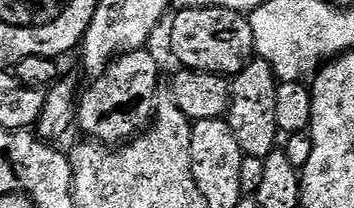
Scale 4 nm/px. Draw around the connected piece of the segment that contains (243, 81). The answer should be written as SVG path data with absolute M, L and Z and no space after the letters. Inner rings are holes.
M258 57L252 58L246 69L234 76L231 83L231 105L227 108L225 118L244 155L264 160L270 151L276 150L281 139L277 125L277 80L275 70L266 61Z

